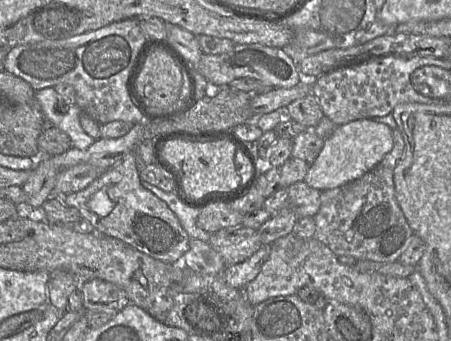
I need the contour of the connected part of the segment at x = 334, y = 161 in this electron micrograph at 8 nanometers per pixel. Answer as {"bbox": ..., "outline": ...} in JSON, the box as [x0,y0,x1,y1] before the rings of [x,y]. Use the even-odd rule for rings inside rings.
{"bbox":[304,119,393,192],"outline":[[[359,119],[337,126],[310,165],[304,181],[323,192],[354,181],[372,170],[393,148],[392,129],[373,119]]]}

